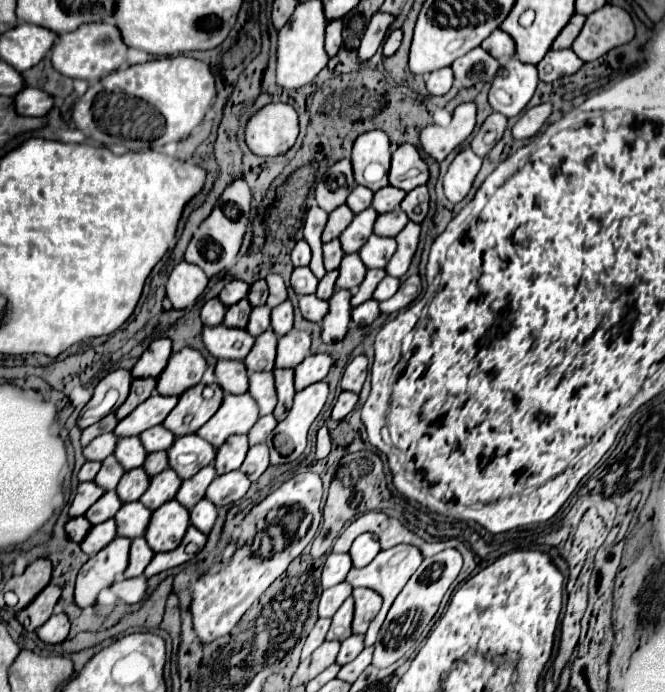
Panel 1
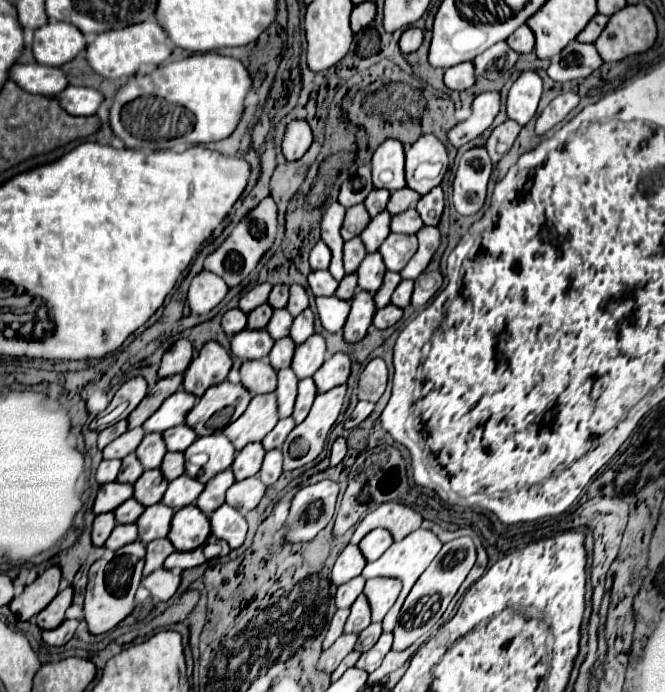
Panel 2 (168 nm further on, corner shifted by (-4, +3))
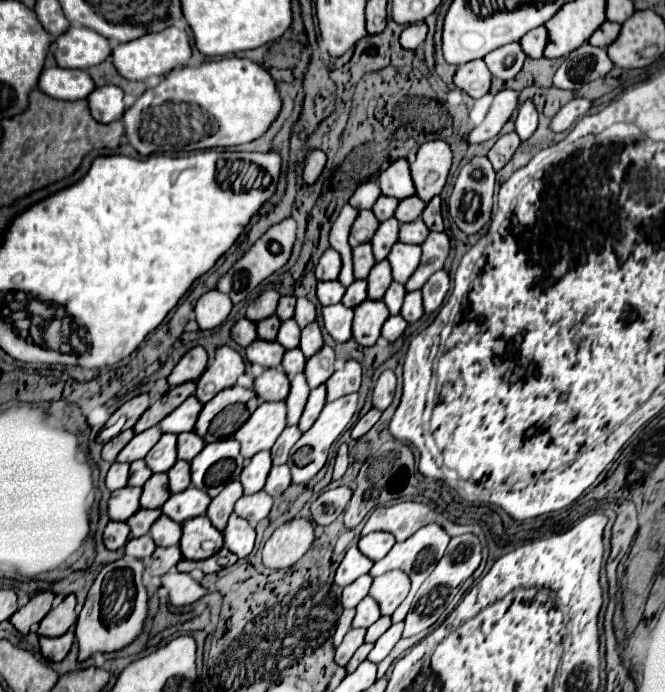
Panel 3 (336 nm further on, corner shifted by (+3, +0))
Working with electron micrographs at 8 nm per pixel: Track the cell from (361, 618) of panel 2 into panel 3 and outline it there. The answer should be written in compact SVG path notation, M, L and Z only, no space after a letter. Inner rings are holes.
M366 596L366 600L362 600L356 608L356 616L354 616L354 628L358 626L372 626L378 618L380 618L380 608L378 608L378 602L372 598L372 596Z

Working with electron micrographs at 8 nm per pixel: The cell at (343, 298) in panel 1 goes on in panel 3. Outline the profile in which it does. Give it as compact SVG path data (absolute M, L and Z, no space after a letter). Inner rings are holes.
M364 300L354 308L354 340L362 346L374 346L388 316L390 312L382 300Z

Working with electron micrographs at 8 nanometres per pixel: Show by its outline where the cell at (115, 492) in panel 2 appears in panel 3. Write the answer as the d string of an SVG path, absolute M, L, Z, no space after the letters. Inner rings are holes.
M132 486L112 492L110 504L108 504L110 518L116 522L126 522L130 516L134 516L140 510L140 494L142 494L142 488L132 488Z

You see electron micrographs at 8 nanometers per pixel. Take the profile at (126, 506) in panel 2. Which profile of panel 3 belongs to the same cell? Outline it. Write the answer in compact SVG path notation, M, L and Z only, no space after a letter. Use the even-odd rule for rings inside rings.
M140 510L136 512L128 522L130 522L130 528L132 528L132 536L134 538L140 538L144 534L148 534L150 526L162 516L162 510Z

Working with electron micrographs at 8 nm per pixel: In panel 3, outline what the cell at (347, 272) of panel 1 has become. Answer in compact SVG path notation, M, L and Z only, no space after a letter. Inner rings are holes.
M388 260L378 262L368 276L368 298L370 300L382 300L386 294L386 288L392 284L392 268Z

